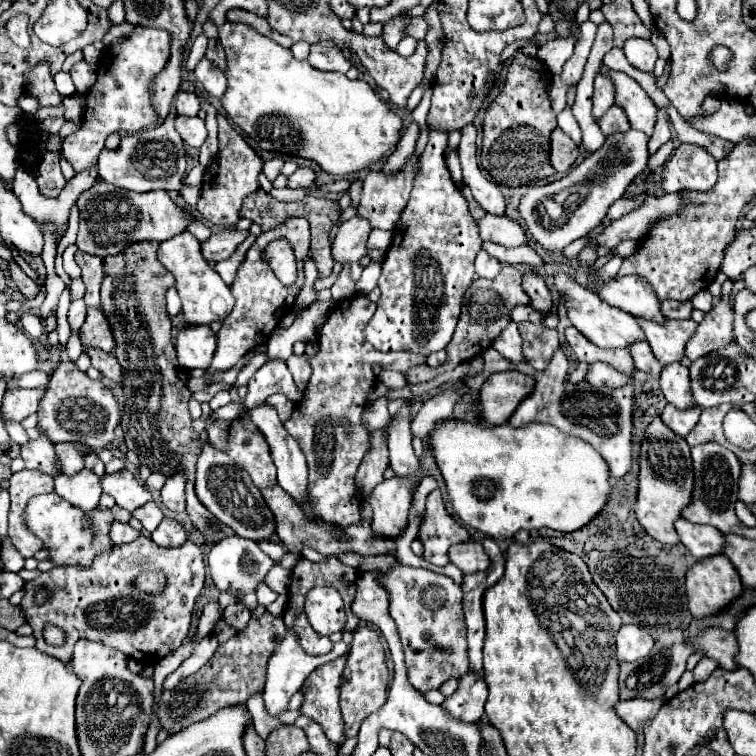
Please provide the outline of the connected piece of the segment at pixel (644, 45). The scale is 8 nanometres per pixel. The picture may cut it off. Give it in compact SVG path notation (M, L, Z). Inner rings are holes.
M629 38L623 46L625 56L629 60L629 64L633 64L635 68L643 70L643 72L653 72L655 62L657 62L657 50L649 40L643 38Z

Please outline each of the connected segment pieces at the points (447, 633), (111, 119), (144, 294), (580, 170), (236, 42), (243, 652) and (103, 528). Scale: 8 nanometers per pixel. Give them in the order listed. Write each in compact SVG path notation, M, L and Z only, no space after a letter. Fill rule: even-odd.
M395 562L391 570L373 570L389 594L389 614L397 624L405 652L407 678L413 688L427 692L439 688L447 678L459 678L469 670L465 616L461 608L463 592L447 576L425 568Z
M139 26L127 40L123 40L117 46L107 48L105 56L101 56L101 62L99 62L99 70L105 70L105 72L98 74L101 77L97 78L96 84L87 92L87 110L83 114L83 124L79 132L65 138L63 148L61 148L63 158L73 166L75 174L97 166L99 152L105 146L103 142L111 132L125 130L127 134L135 134L139 130L157 126L159 116L155 116L155 108L151 108L151 84L153 84L153 78L159 76L159 70L167 66L169 56L171 56L171 34L163 28L141 28Z
M137 242L125 248L117 256L107 256L105 262L105 280L101 286L101 306L113 326L117 350L115 358L119 360L123 368L123 416L121 416L121 428L125 432L127 446L135 446L135 454L139 456L139 462L147 466L151 472L161 472L163 476L173 476L175 472L183 472L187 476L187 514L193 522L193 526L209 540L211 544L217 544L219 540L233 536L231 528L215 520L211 512L201 504L201 500L195 496L195 464L201 452L199 436L191 430L191 416L187 408L187 400L191 396L187 388L189 372L187 368L177 364L177 352L173 346L171 336L171 320L165 312L165 292L175 284L175 278L163 268L163 264L157 258L159 242Z
M633 128L609 134L605 144L575 166L567 178L555 180L547 186L531 186L519 202L519 212L529 236L543 244L545 250L563 250L567 244L593 230L605 218L607 208L625 194L631 180L647 166L647 144L649 136Z
M223 24L219 28L219 40L227 54L227 92L221 96L221 104L239 128L251 140L259 142L261 150L315 160L333 176L347 176L363 170L395 150L401 132L401 118L391 112L389 104L383 102L367 82L349 80L341 72L311 68L307 60L297 60L289 48L283 48L247 24Z
M265 612L259 620L251 620L243 632L239 632L223 646L219 646L215 656L199 672L195 672L195 676L189 676L173 690L163 690L159 702L161 726L173 734L187 728L193 722L213 716L217 710L225 706L245 704L249 696L263 690L267 660L273 654L277 642L283 638L283 634L285 634L283 618Z
M55 492L31 498L25 512L25 522L29 530L45 542L45 548L49 550L49 556L57 566L89 566L95 554L111 546L109 528L111 528L113 516L109 510L105 512L91 510L85 514L79 508L65 502L63 498L59 498ZM85 520L91 520L93 526L85 528Z

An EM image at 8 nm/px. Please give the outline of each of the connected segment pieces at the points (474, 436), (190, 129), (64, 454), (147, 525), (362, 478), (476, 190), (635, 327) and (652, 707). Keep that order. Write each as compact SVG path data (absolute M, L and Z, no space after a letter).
M447 418L435 422L427 446L445 478L453 512L493 540L511 540L517 530L541 526L555 532L579 530L601 512L609 496L609 468L601 454L549 424L483 428Z
M177 116L175 120L175 128L179 132L179 136L193 148L201 148L209 136L205 122L195 116L195 118L187 118L187 116Z
M69 442L55 444L55 452L57 452L59 460L61 460L65 476L75 476L75 472L83 470L83 456L79 456Z
M155 502L143 504L139 510L133 512L133 516L143 524L143 528L145 528L147 532L153 532L153 530L159 526L159 522L163 520L163 512L155 506Z
M375 430L371 432L371 452L363 458L355 474L355 486L359 488L359 492L363 496L371 494L373 488L385 480L383 474L387 468L389 468L387 442L383 440L383 432Z
M473 124L461 128L461 142L457 154L463 168L463 182L469 186L473 198L481 204L481 208L485 208L491 214L505 214L505 200L499 186L495 182L489 182L477 166L475 138L477 138L477 130Z
M557 272L553 276L555 288L561 294L569 320L571 324L585 336L589 338L593 344L597 344L599 348L625 348L635 340L645 340L643 330L639 328L639 324L635 322L635 318L627 312L623 312L621 308L615 308L607 302L603 302L597 294L593 294L589 288L583 288L581 284L575 282L573 276L565 274L565 272Z
M619 700L613 708L615 714L635 730L635 734L641 734L649 720L659 712L663 706L663 700Z

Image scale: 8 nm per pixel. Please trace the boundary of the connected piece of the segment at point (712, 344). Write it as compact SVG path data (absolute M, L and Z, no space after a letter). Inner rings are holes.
M727 298L717 302L711 312L705 314L703 322L697 326L695 336L687 342L685 356L689 360L697 360L707 352L719 350L733 340L733 312Z

